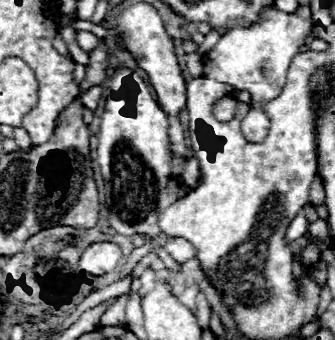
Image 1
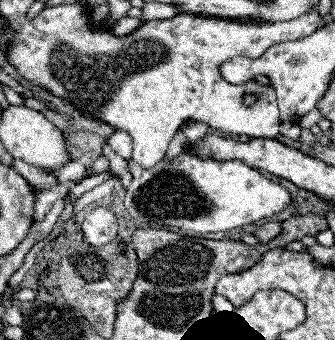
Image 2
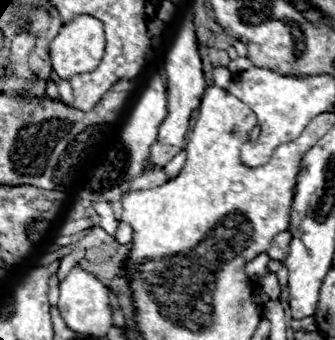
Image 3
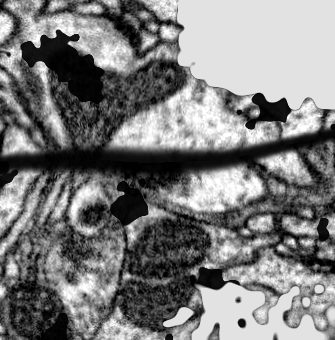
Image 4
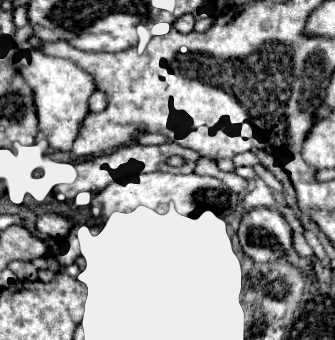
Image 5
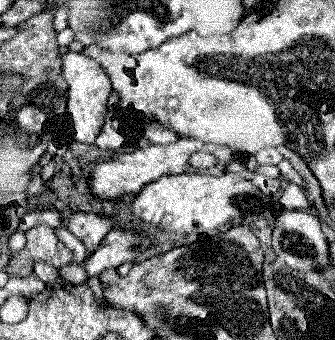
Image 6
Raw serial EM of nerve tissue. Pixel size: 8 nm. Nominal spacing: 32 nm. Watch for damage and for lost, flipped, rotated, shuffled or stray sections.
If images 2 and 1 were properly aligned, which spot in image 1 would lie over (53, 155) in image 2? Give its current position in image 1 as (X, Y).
(155, 307)

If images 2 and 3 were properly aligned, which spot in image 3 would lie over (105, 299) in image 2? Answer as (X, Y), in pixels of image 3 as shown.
(7, 205)

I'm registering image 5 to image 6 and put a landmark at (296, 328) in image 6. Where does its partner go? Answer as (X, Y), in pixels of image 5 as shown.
(263, 324)

